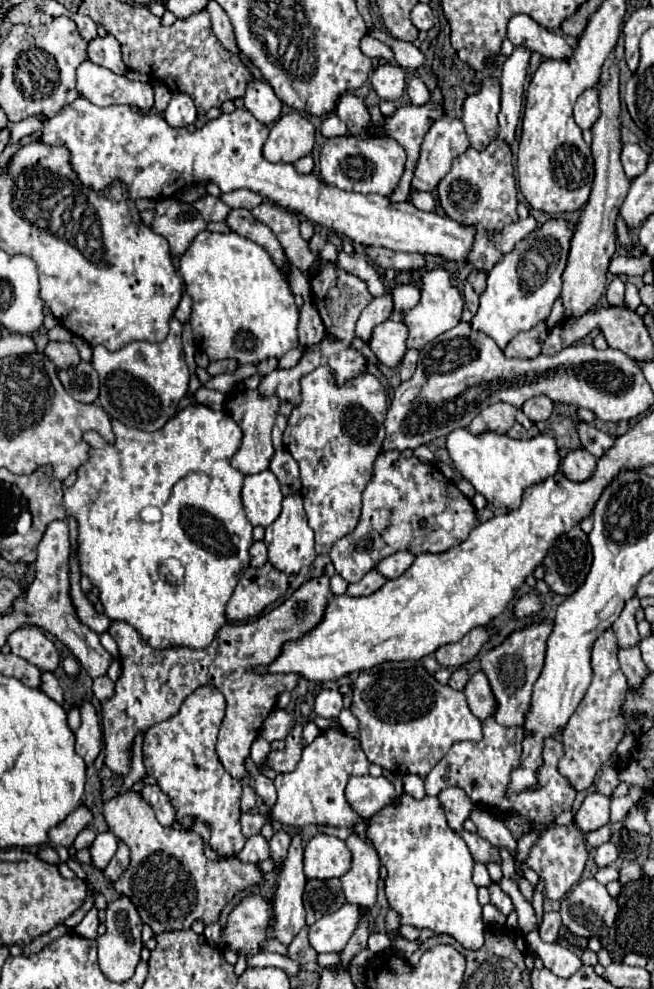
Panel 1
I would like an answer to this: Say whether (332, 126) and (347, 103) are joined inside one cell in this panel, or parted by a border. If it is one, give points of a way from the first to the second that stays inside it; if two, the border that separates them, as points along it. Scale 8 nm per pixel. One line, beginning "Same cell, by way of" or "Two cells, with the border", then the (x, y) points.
Two cells, with the border (336, 114), (350, 129), (353, 137)

